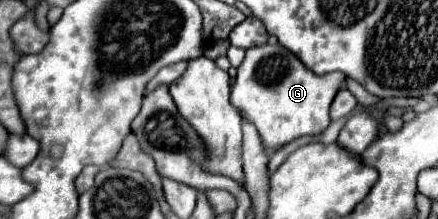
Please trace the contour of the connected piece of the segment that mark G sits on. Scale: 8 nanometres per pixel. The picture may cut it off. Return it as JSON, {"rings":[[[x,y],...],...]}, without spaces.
{"rings":[[[263,44],[249,48],[237,68],[231,102],[255,124],[265,148],[277,150],[299,136],[321,134],[329,126],[329,106],[345,78],[347,76],[341,72],[319,76],[305,68],[303,62],[281,44]]]}

